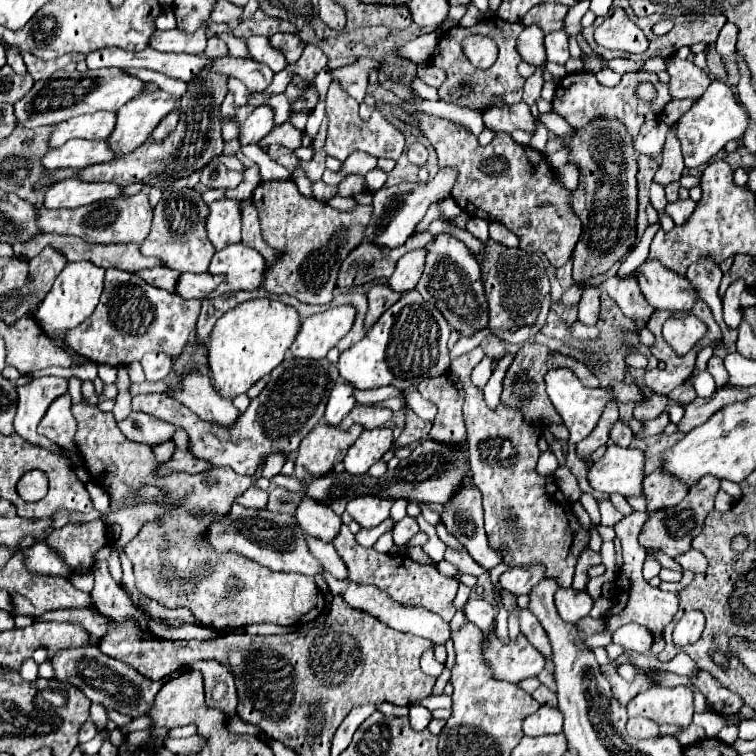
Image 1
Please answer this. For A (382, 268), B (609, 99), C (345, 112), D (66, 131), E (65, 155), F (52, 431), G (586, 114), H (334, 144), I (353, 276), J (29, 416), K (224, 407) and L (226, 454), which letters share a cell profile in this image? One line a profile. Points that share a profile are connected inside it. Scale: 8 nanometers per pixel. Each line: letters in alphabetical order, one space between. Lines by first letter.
A I
B G
C H
D
E
F
J
K
L

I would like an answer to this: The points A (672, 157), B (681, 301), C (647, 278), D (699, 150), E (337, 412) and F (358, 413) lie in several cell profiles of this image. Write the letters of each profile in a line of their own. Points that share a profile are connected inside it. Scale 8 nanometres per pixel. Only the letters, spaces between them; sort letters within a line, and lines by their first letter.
A
B C
D
E
F

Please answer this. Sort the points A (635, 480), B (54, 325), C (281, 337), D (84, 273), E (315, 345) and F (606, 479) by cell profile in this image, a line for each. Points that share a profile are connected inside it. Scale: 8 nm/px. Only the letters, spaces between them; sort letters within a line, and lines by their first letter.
A F
B D
C
E

